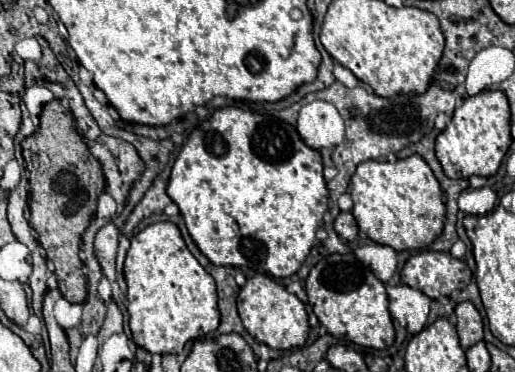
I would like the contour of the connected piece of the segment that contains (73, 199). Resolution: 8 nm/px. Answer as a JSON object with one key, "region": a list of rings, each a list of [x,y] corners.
{"region":[[[57,98],[43,106],[43,112],[39,114],[39,128],[33,132],[33,136],[25,138],[21,148],[23,158],[29,162],[25,164],[25,168],[29,170],[31,184],[29,222],[37,232],[39,244],[47,252],[47,260],[51,260],[55,266],[63,298],[81,304],[87,298],[87,284],[83,262],[77,254],[81,234],[85,232],[91,216],[97,210],[97,196],[105,190],[105,178],[97,162],[95,166],[91,166],[91,154],[73,124],[71,110],[65,102]]]}

